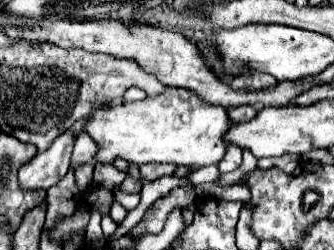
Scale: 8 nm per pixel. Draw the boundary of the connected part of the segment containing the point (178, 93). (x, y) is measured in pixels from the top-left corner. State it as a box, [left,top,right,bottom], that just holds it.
[86,88,230,166]

